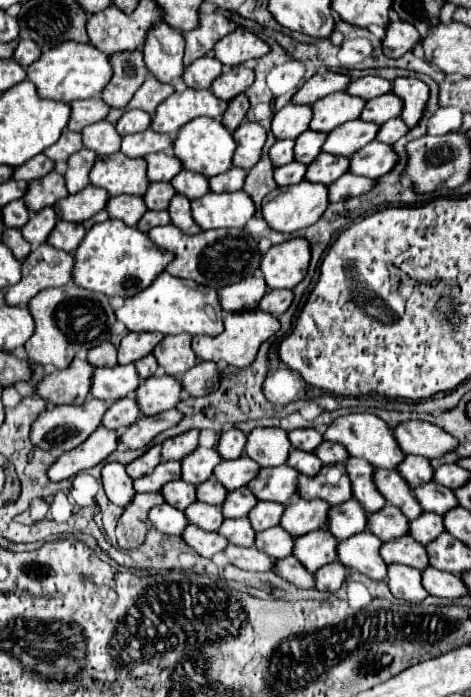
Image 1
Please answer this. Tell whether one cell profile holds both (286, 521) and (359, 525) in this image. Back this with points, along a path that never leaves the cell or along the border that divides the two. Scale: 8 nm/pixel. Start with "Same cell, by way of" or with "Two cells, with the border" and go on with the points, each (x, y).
Two cells, with the border (325, 529), (325, 525), (327, 525), (327, 515), (331, 507)

